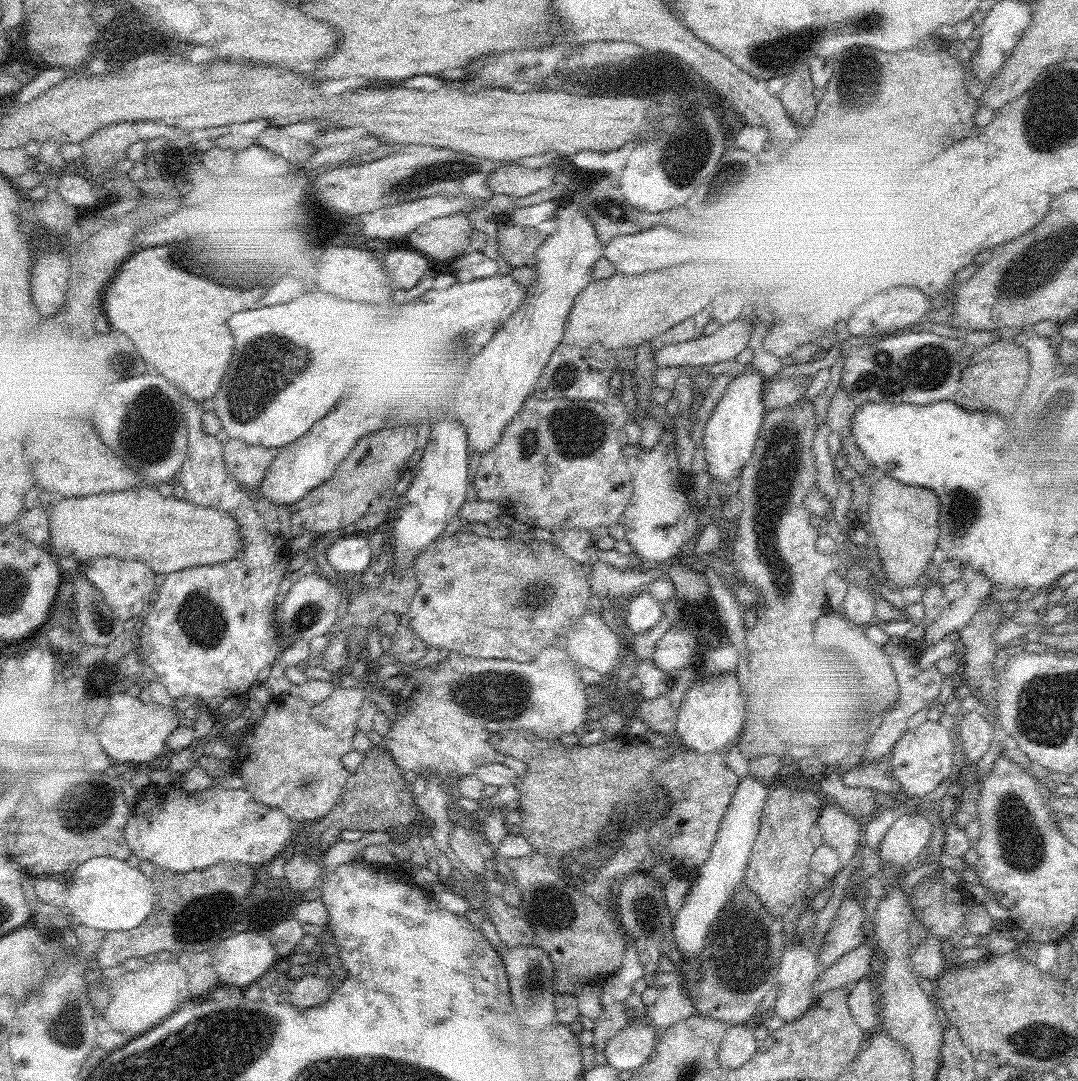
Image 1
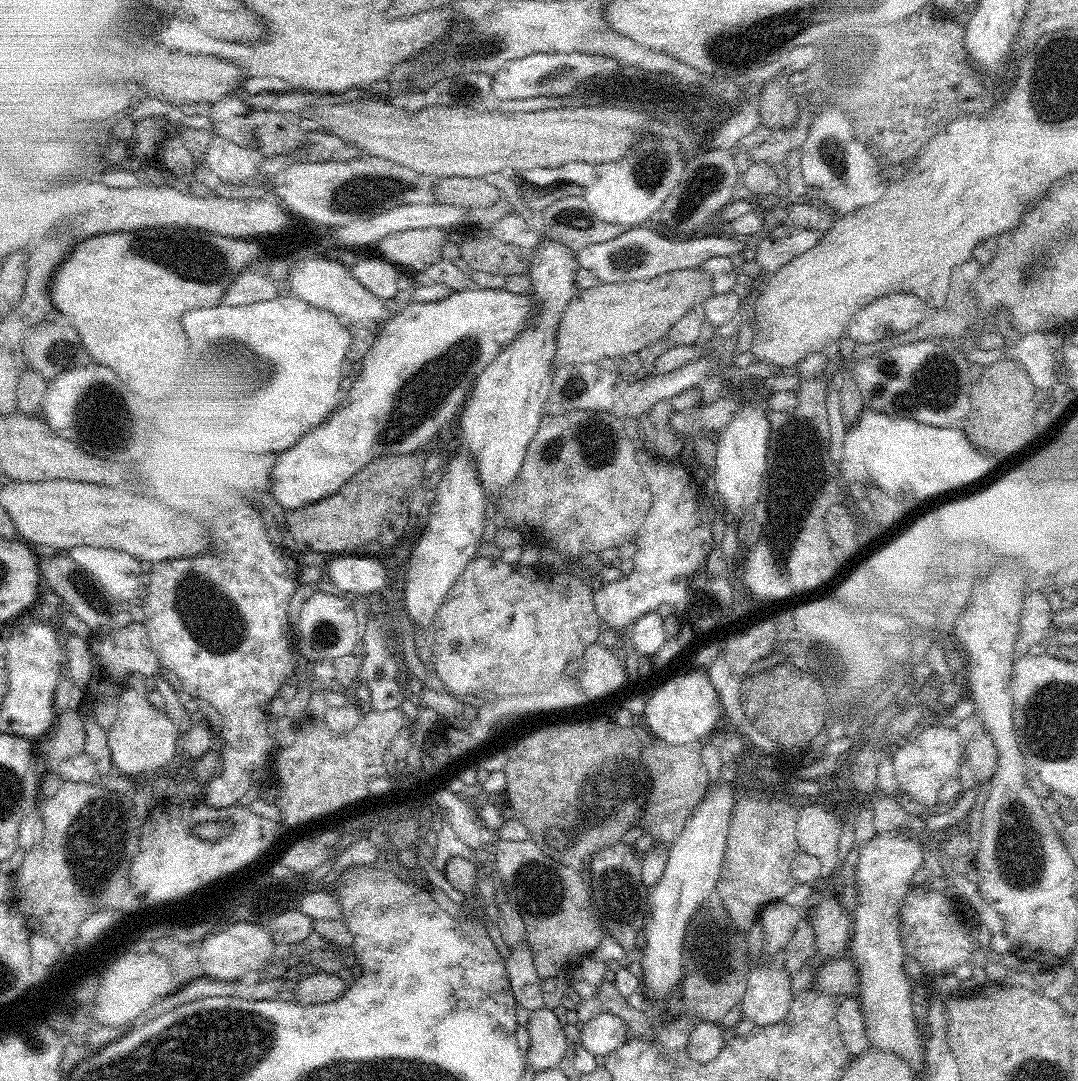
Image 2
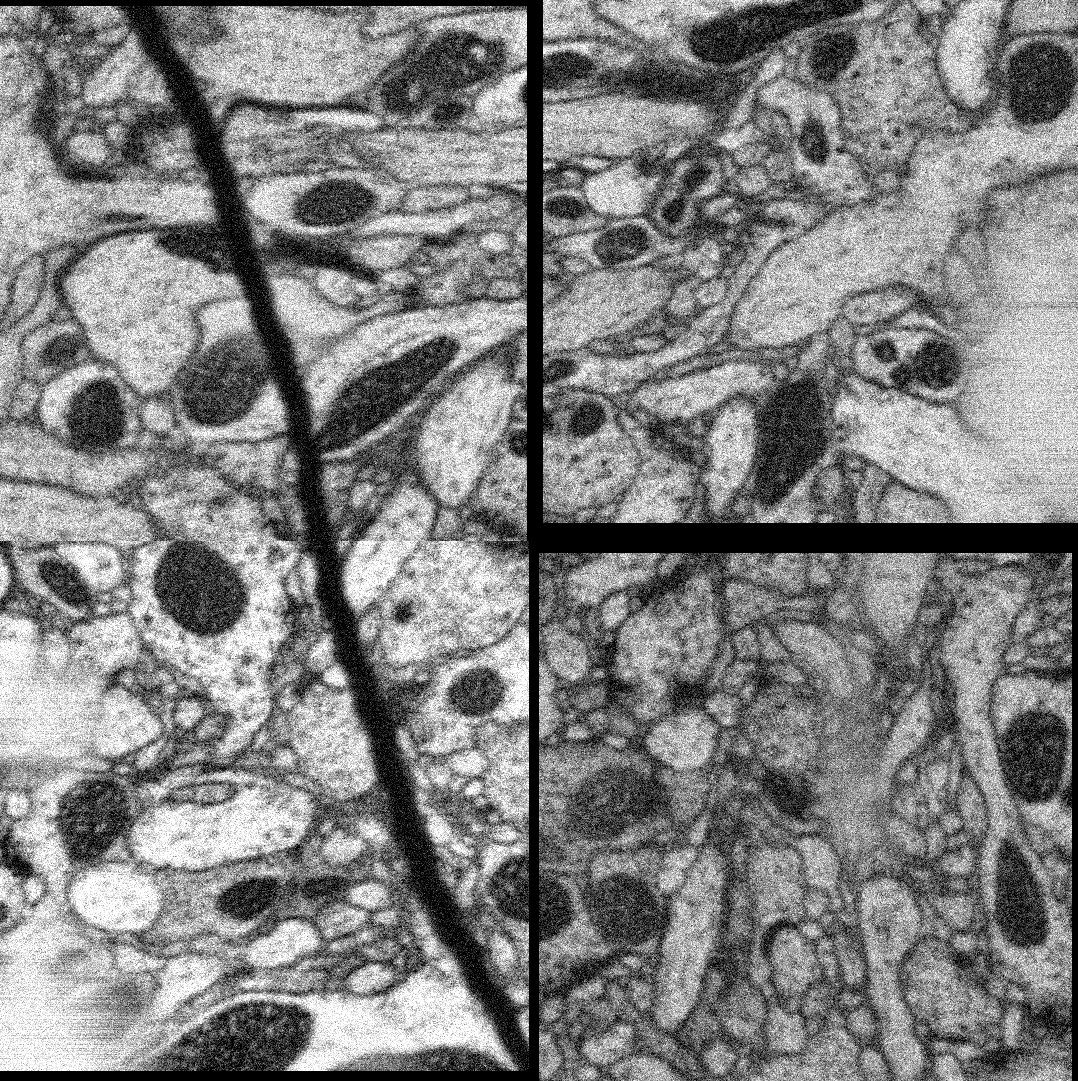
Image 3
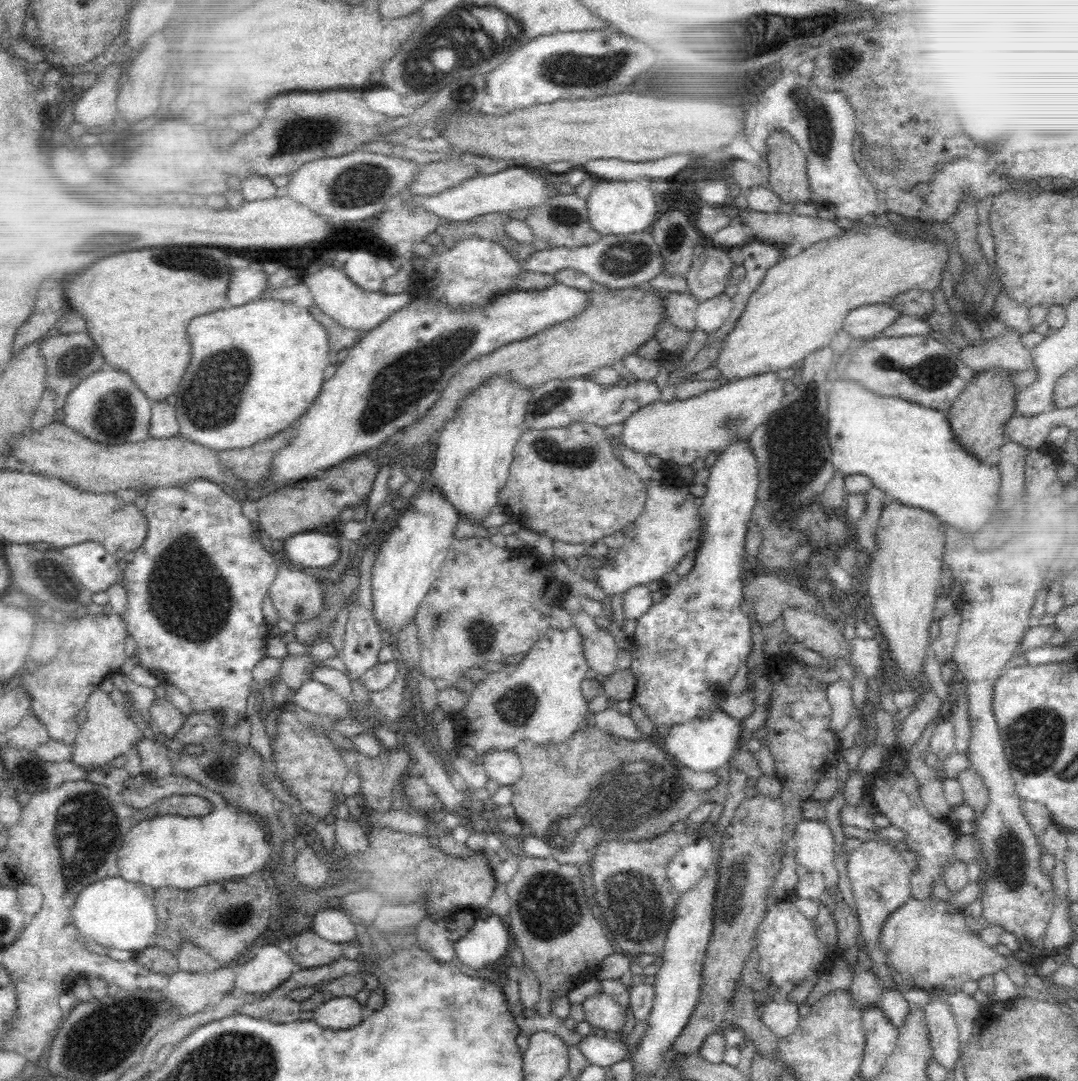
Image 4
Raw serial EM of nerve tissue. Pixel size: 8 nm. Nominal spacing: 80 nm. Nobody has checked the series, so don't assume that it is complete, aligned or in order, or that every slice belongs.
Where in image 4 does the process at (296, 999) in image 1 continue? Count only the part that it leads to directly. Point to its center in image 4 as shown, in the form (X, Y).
(338, 1013)

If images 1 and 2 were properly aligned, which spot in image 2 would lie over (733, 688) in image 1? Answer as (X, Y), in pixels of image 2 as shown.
(707, 668)

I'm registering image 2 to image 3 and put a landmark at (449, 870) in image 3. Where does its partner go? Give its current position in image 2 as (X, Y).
(472, 861)

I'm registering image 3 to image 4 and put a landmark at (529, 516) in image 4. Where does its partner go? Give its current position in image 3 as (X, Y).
(505, 517)

